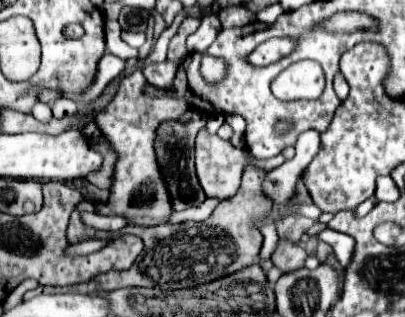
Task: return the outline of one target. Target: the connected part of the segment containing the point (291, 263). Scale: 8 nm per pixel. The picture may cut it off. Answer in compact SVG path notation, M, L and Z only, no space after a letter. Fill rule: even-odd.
M279 238L277 242L277 248L271 256L273 264L277 268L281 268L283 272L287 270L297 270L297 268L303 268L305 266L305 260L307 260L307 250L297 246L293 240L287 240L287 238Z

